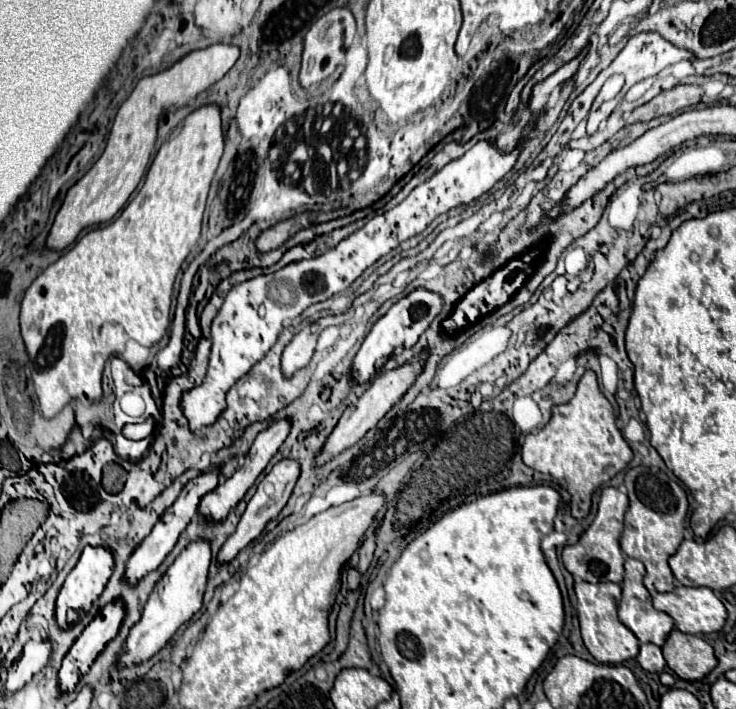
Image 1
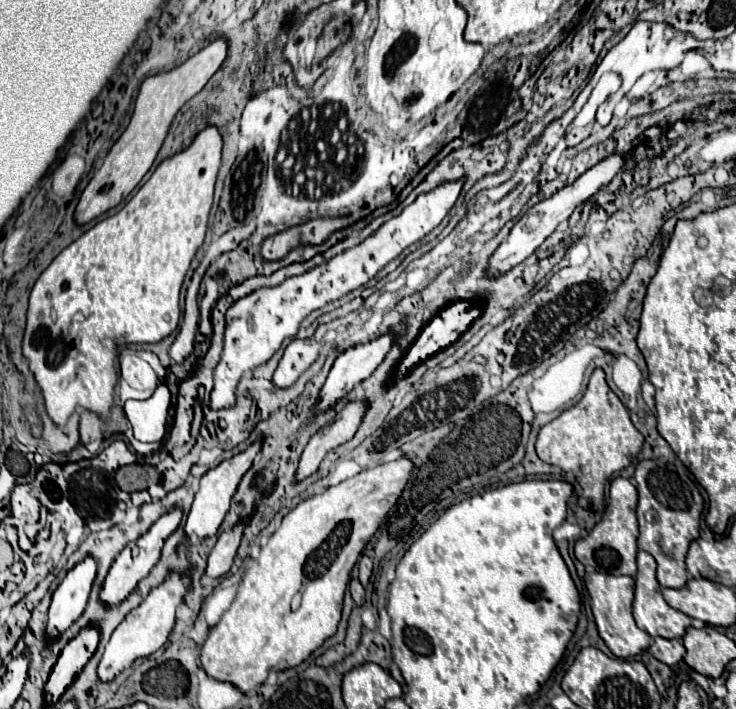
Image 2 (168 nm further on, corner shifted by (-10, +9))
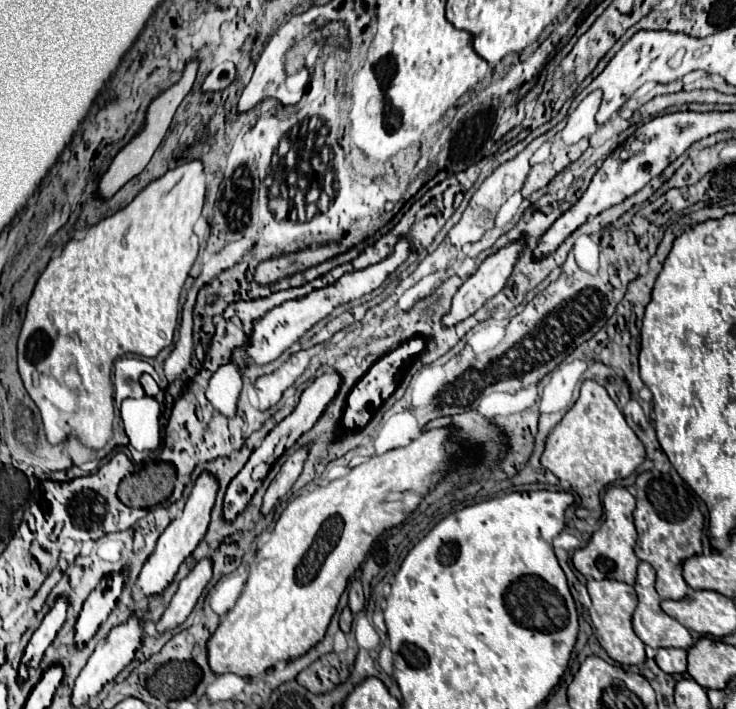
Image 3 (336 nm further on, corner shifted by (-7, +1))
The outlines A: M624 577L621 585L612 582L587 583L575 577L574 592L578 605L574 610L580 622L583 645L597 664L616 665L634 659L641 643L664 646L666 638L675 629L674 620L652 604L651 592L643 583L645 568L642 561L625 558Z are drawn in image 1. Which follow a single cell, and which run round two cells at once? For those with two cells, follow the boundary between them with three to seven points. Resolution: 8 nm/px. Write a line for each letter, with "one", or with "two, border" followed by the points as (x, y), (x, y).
A: two, border (621, 585), (621, 593), (616, 605), (617, 616), (641, 642)

